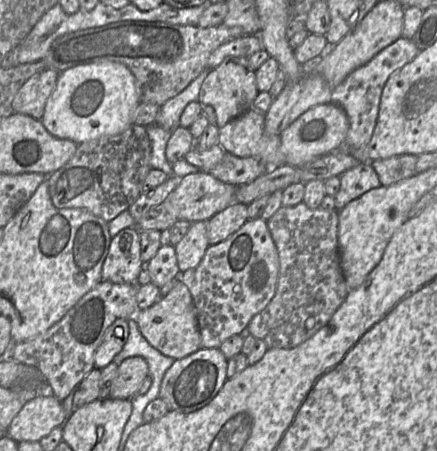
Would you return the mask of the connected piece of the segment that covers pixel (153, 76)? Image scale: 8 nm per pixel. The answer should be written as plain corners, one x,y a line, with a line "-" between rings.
120,21
64,34
53,42
41,60
47,69
59,73
83,64
122,63
135,77
139,102
161,107
207,68
207,60
217,47
245,35
241,27
227,27
223,24
201,28
164,22

